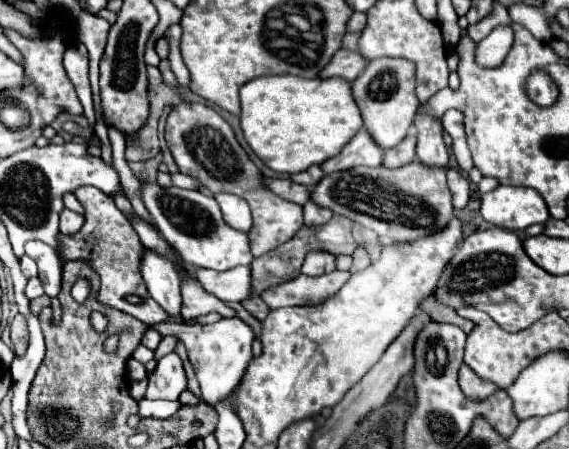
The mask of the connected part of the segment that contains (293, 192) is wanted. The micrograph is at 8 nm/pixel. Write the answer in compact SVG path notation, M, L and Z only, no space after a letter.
M262 177L262 185L268 187L272 193L280 195L282 199L288 199L292 203L304 205L310 199L310 193L304 185L292 183L290 179L270 179L270 177Z

